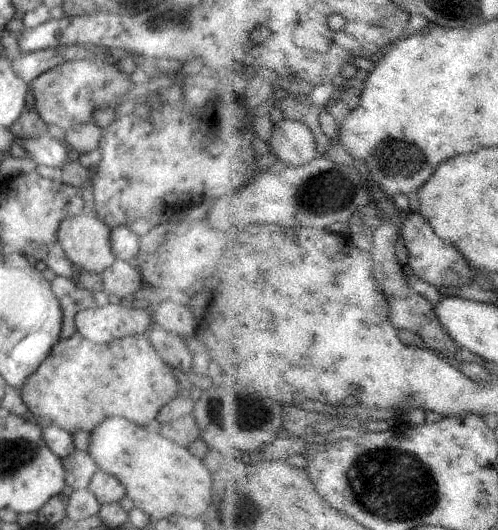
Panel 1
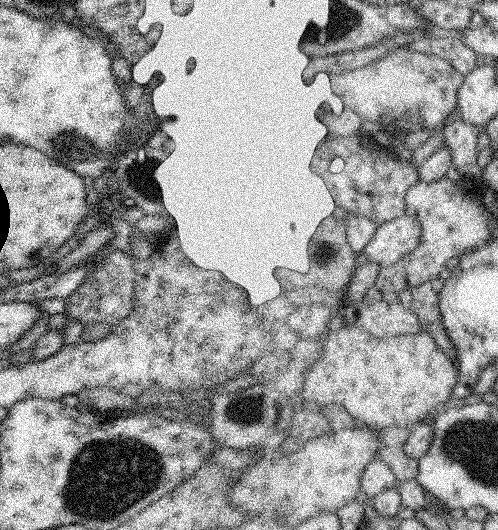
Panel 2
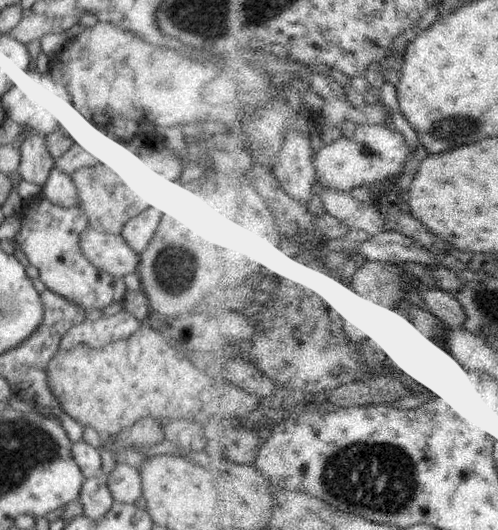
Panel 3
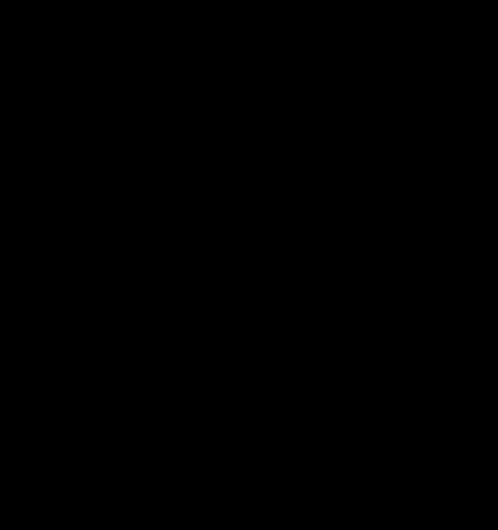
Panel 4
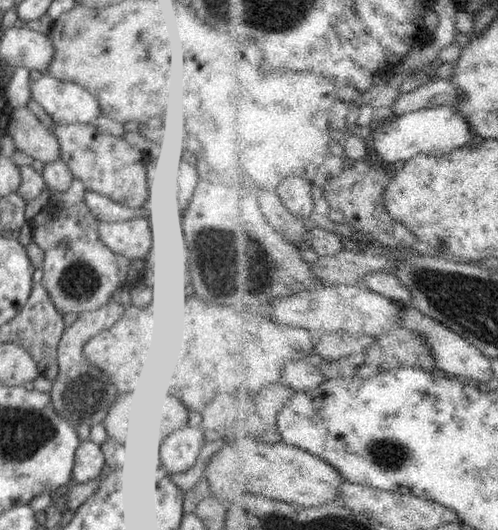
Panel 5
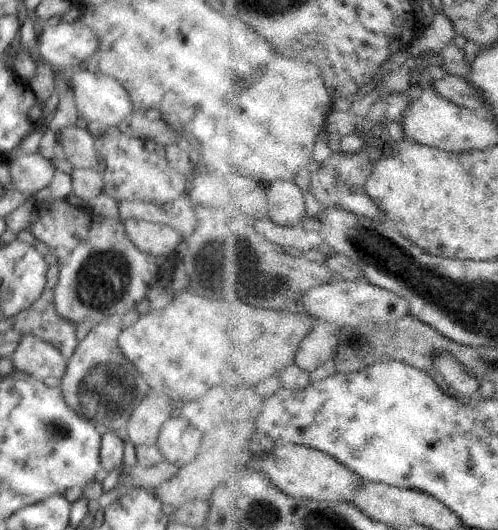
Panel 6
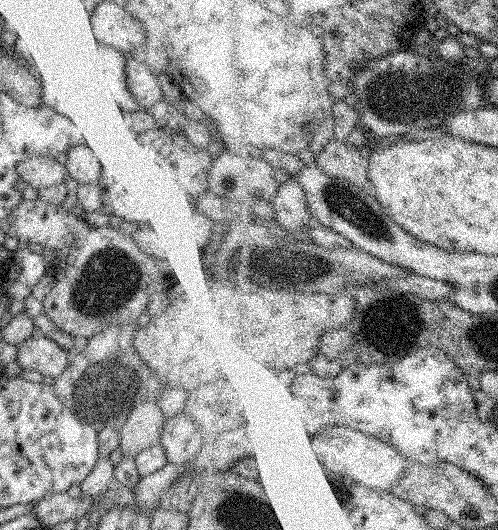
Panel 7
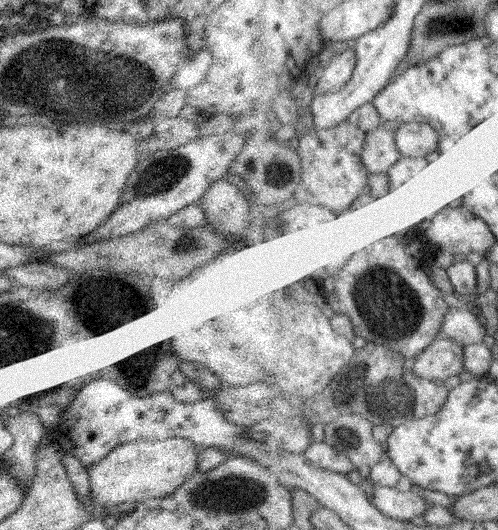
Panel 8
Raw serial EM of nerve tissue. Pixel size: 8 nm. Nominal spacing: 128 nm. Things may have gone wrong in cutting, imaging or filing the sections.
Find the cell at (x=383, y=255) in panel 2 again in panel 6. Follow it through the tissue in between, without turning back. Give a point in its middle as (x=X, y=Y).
(x=156, y=239)

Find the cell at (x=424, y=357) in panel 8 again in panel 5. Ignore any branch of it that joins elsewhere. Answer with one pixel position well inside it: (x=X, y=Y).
(x=6, y=364)

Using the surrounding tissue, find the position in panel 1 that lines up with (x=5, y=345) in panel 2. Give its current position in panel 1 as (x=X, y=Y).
(x=492, y=345)

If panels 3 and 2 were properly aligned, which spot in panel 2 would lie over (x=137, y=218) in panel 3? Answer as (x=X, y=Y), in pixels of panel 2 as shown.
(x=349, y=205)

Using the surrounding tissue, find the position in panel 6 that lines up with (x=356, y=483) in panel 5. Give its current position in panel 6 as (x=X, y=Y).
(x=345, y=483)

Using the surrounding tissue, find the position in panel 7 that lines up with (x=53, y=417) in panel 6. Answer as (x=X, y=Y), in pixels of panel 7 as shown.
(x=45, y=422)

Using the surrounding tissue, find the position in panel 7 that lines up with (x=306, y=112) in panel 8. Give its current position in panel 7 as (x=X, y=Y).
(x=196, y=119)

